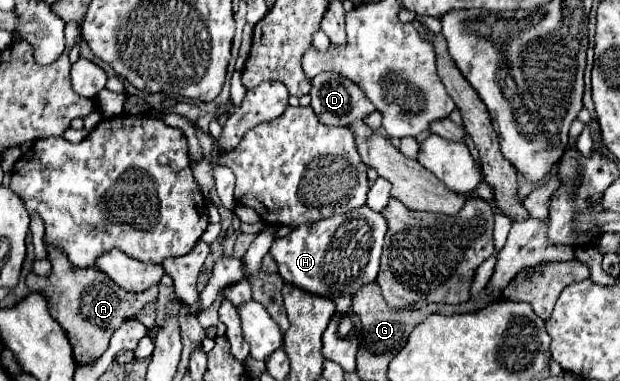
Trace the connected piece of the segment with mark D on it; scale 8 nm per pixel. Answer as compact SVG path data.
M338 72L314 76L310 98L318 118L330 126L348 126L350 120L366 118L376 110L366 94Z

